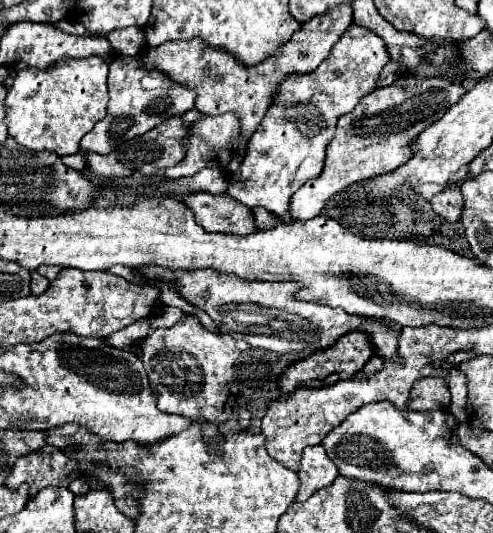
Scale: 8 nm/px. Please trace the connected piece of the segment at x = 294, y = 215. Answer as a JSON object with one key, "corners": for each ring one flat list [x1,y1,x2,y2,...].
{"corners":[[402,73,388,87,378,87,370,95,362,97,358,107,338,119,336,135,326,147,324,169,318,177,306,181,290,199,290,219,314,219,320,215,326,201,338,191,350,187,356,181,364,181,374,175,398,169,410,159,410,139,420,135,434,119,442,117,442,111,456,103,466,89,444,77,418,77,416,73]]}

